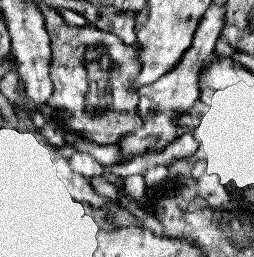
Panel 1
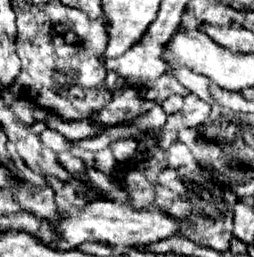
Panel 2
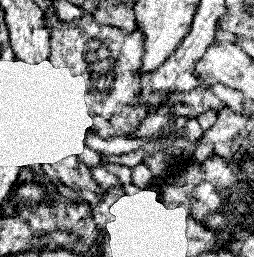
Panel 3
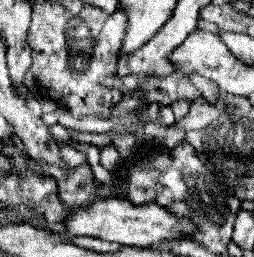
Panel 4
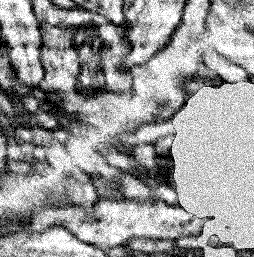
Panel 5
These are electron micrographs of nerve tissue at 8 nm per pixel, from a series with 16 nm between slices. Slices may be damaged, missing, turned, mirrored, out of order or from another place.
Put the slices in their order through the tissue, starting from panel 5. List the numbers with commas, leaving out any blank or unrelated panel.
5, 1, 2, 3, 4

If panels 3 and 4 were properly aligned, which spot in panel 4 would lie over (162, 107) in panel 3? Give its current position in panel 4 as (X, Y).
(137, 90)

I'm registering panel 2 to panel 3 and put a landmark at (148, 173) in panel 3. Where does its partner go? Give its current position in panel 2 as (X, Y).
(112, 158)

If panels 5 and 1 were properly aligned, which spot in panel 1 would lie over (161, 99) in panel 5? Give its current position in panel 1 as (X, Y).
(156, 133)

